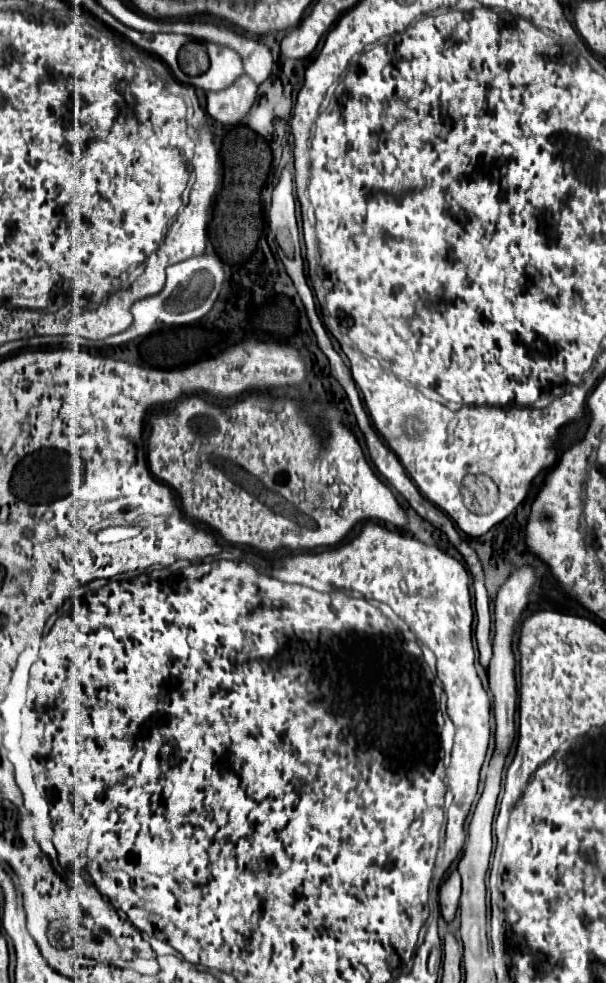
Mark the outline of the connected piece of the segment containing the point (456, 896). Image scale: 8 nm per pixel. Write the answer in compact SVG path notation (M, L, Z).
M452 872L450 878L440 888L440 908L442 908L442 916L444 916L446 924L450 924L454 920L454 914L460 904L460 890L462 890L460 888L460 874Z

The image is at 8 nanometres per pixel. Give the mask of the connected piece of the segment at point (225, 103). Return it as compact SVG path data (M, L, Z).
M240 76L230 88L208 94L206 112L220 124L238 124L256 100L258 86L248 78Z

